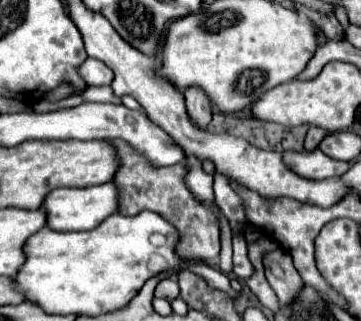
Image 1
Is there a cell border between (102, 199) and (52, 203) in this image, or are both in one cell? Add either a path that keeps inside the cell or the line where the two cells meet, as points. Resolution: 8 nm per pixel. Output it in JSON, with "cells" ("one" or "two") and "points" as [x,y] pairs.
{"cells":"one","points":[[96,207]]}

